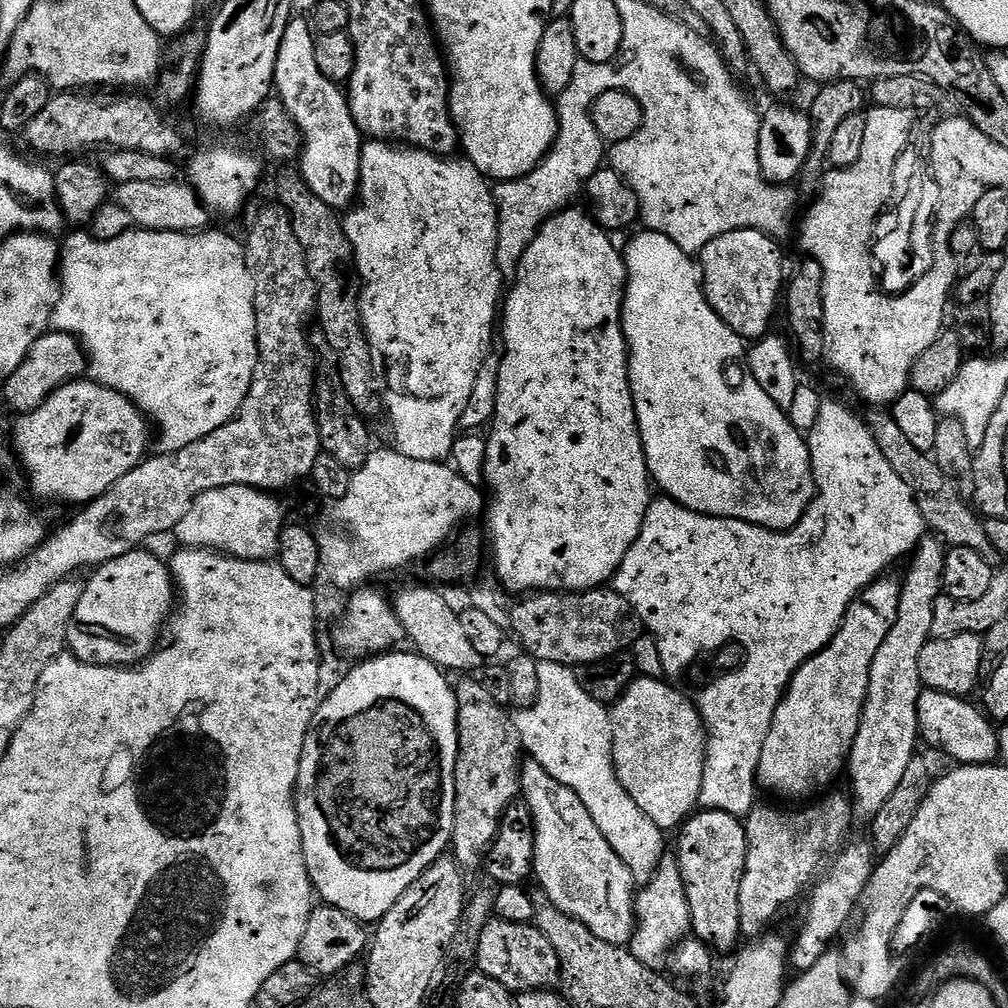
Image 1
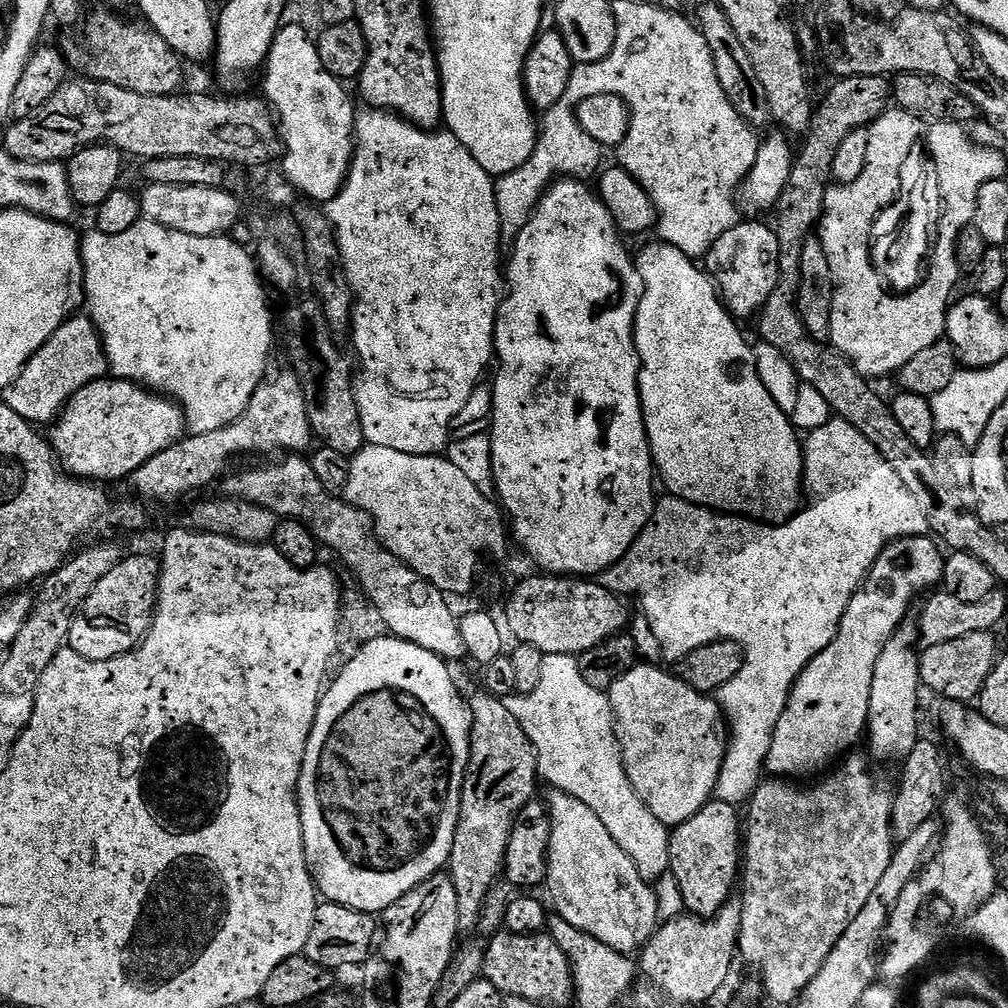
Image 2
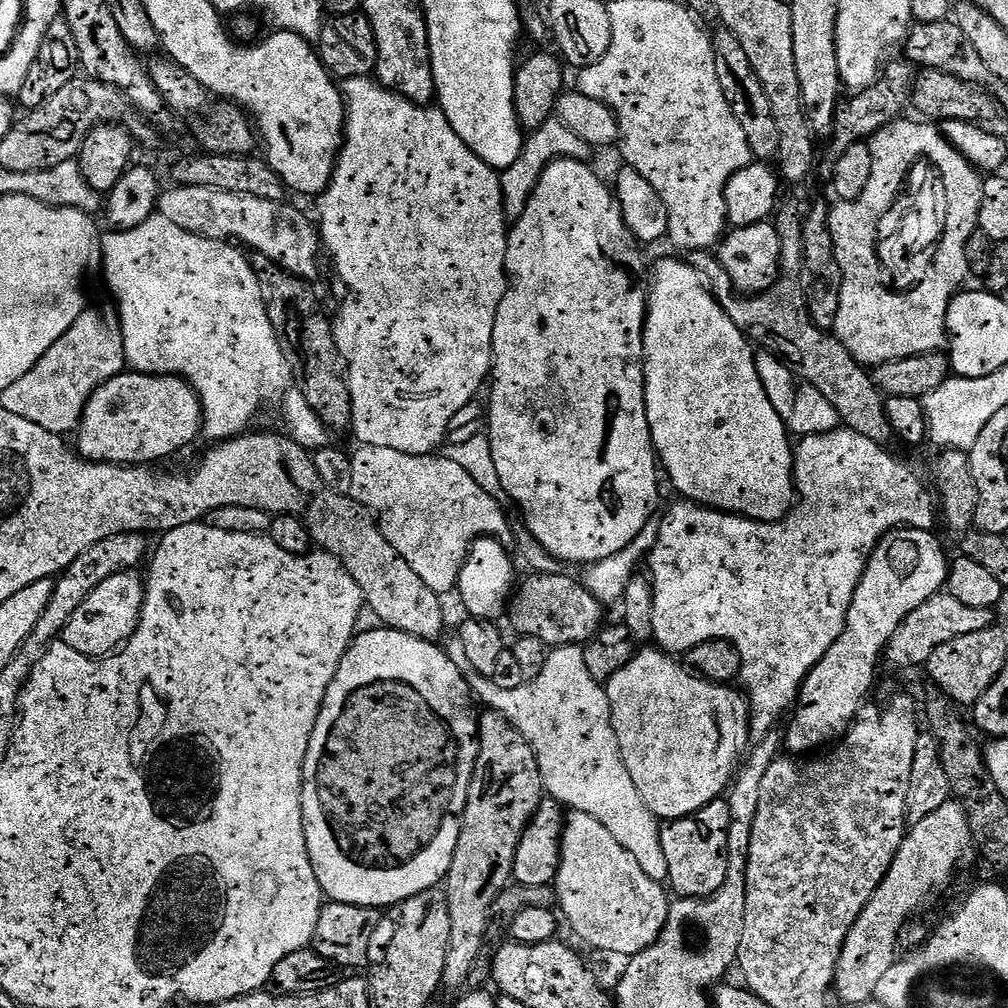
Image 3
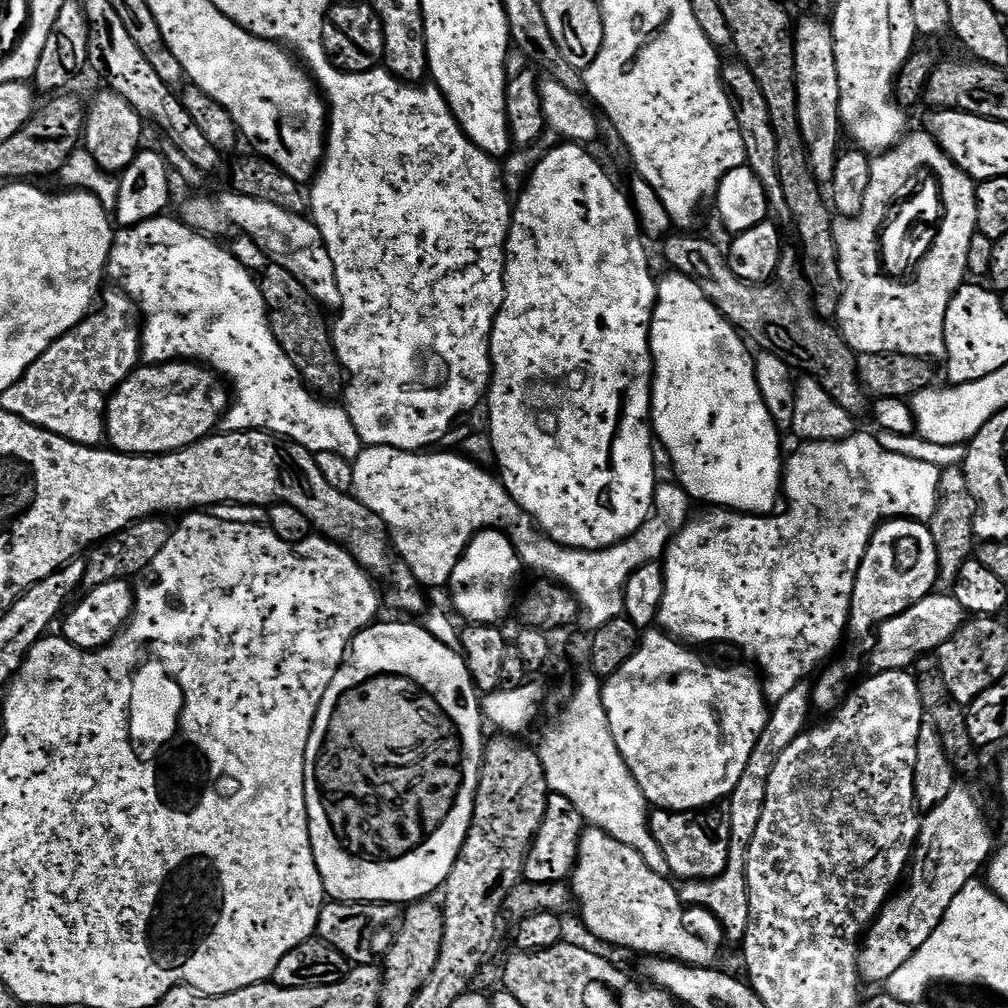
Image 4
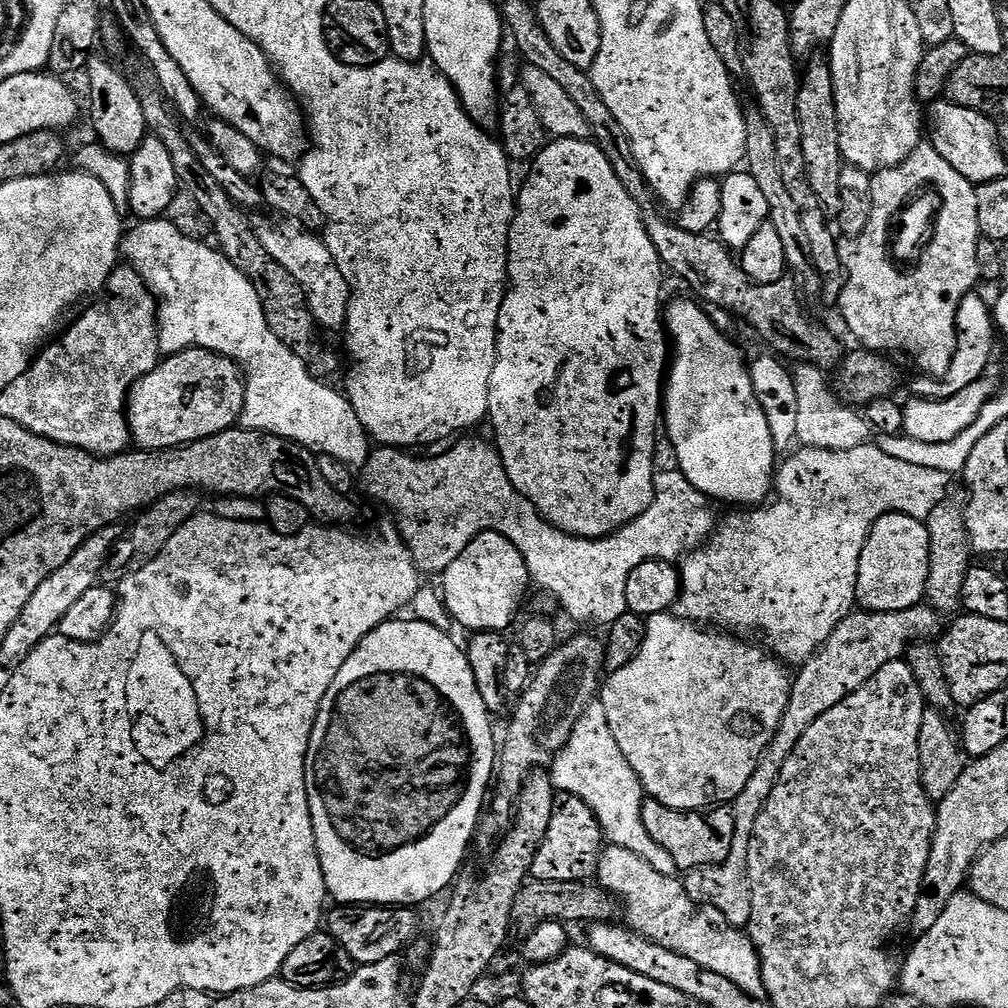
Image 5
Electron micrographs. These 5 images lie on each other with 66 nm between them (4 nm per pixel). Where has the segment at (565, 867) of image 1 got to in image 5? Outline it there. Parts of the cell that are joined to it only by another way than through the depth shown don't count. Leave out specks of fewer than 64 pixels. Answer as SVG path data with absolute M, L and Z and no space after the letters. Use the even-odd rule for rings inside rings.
M615 846L601 851L594 876L600 887L622 905L623 923L632 931L666 950L674 950L674 954L682 954L690 962L698 962L706 970L714 970L714 974L722 974L722 978L734 982L734 986L747 992L753 1000L765 999L760 956L747 931L726 922L714 906L695 904L686 894L683 879L662 874L636 852Z

